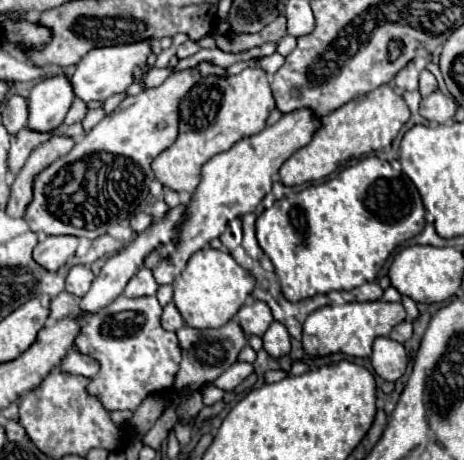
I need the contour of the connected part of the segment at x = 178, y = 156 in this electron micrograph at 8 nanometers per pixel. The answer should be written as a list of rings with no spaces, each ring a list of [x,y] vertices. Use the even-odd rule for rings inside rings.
[[[245,68],[241,74],[229,76],[227,80],[215,76],[203,78],[181,104],[181,124],[175,144],[153,160],[155,178],[175,192],[193,194],[199,186],[203,164],[211,156],[229,150],[243,136],[261,132],[273,108],[275,100],[271,96],[267,74],[261,68]]]

